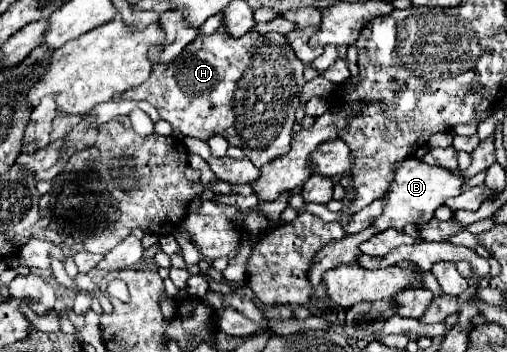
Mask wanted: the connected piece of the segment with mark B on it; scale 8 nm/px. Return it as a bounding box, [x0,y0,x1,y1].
[373,157,467,231]

